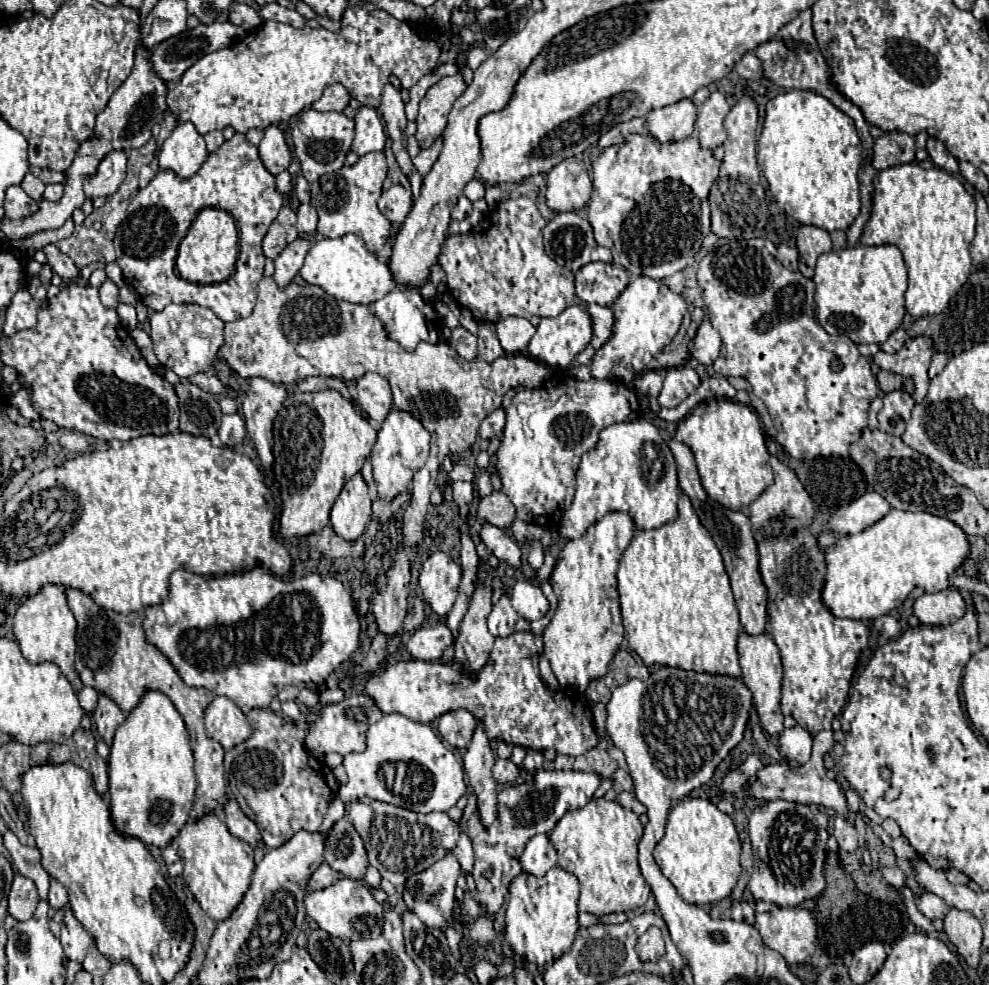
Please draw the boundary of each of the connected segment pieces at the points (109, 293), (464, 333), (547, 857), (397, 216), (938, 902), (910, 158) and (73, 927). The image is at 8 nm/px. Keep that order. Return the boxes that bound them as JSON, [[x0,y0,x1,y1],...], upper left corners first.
[[100,280,120,310],[450,328,476,360],[520,834,556,876],[378,186,414,226],[918,892,948,920],[872,132,916,172],[62,908,90,962]]

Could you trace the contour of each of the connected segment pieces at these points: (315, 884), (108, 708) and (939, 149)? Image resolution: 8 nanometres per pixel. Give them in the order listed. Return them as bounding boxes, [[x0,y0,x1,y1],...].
[[308,862,340,890],[92,694,126,746],[926,138,958,174]]

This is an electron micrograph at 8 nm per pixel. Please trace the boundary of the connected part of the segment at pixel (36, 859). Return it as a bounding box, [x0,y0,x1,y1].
[4,830,50,900]

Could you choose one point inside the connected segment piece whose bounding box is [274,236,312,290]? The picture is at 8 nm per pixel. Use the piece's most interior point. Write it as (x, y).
(289, 262)

